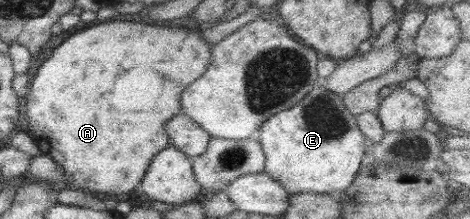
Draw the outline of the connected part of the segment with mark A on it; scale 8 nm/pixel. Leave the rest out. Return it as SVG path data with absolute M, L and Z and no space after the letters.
M114 21L102 22L102 25L94 25L88 27L84 31L76 32L60 45L54 48L52 57L44 61L44 65L36 71L34 77L34 85L30 84L26 94L26 116L27 127L29 129L30 137L36 142L42 155L48 155L56 164L62 167L64 171L64 182L62 186L86 190L88 192L101 192L107 194L127 194L134 190L134 188L142 182L146 170L154 156L162 149L170 146L169 137L167 136L164 123L182 113L180 111L180 95L182 89L186 85L190 85L190 81L196 81L202 77L202 73L206 71L206 65L210 61L211 46L204 38L201 32L196 29L182 27L162 27L162 25L144 25L142 21Z

